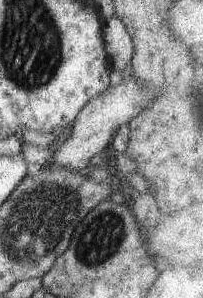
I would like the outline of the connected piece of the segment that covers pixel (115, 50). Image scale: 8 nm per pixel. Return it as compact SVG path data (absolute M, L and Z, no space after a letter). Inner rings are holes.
M112 17L109 20L103 19L102 25L102 37L105 43L107 58L109 59L110 71L118 69L118 71L123 72L133 54L132 35L116 17Z

